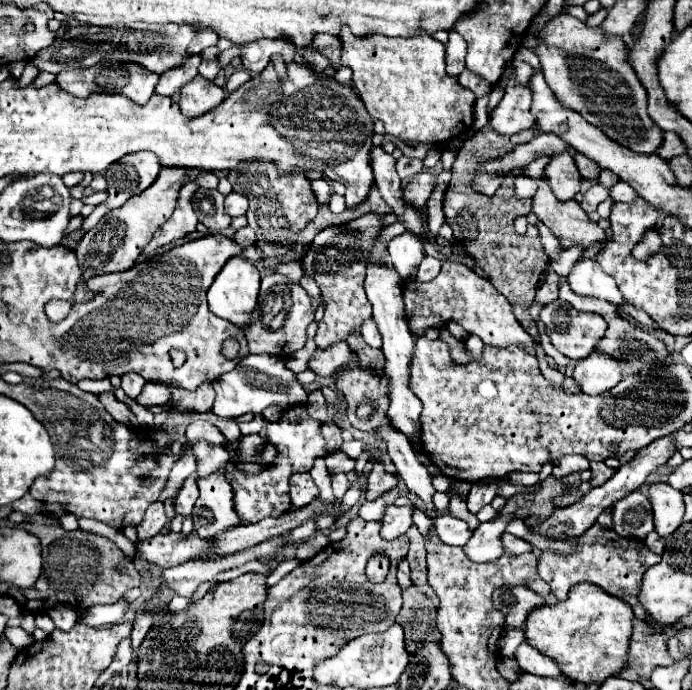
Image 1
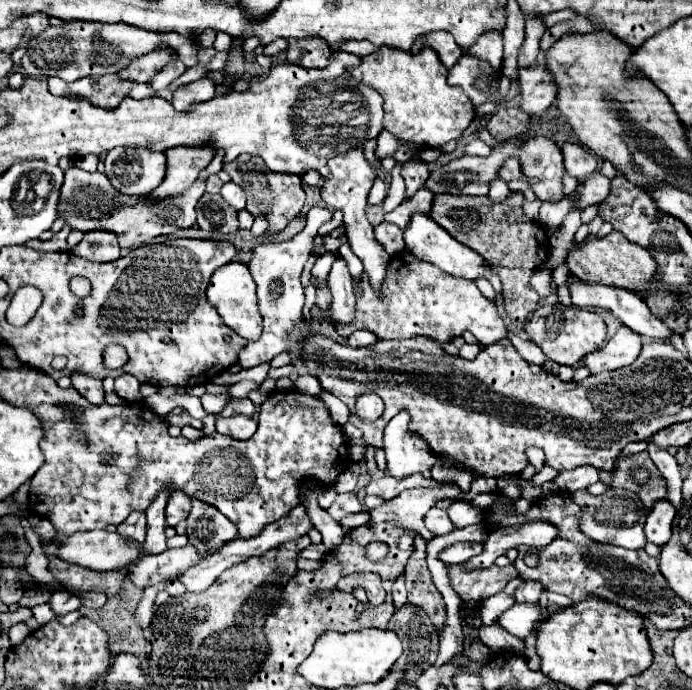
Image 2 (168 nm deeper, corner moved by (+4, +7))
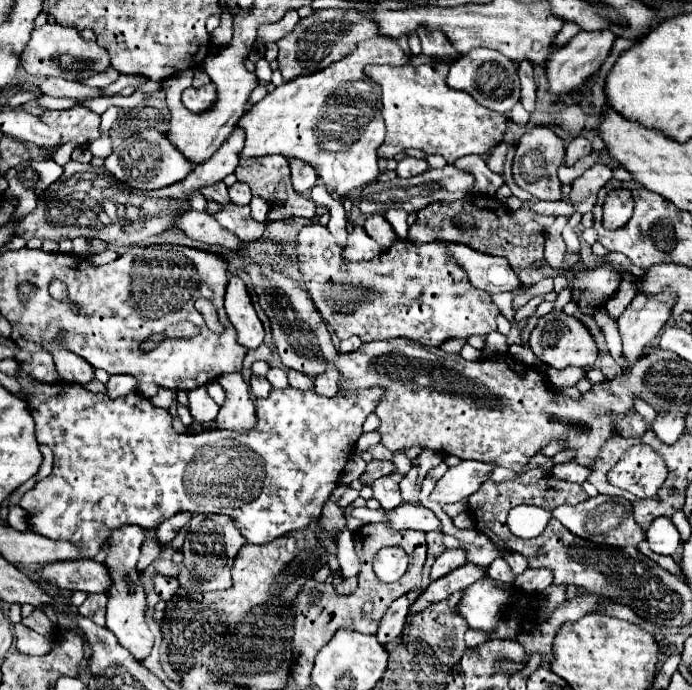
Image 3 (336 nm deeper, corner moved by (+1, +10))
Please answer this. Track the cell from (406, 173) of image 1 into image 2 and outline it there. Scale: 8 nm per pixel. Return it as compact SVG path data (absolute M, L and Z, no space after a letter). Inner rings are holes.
M398 162L394 168L392 168L392 180L390 180L390 188L388 188L388 194L386 194L386 200L384 200L384 212L390 212L394 210L404 198L404 180L402 180L402 162Z

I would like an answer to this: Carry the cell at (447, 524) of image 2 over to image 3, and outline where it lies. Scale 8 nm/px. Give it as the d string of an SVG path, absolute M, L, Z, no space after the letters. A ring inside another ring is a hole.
M399 505L397 509L393 511L387 511L385 513L385 521L389 529L395 529L395 531L423 531L423 533L429 533L429 531L435 531L441 527L441 521L437 519L437 515L425 507L413 507L413 505Z

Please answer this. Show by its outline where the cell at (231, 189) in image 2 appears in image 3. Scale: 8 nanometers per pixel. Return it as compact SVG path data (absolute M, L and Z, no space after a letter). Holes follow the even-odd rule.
M235 183L229 187L229 197L235 205L249 205L251 201L251 189L245 183Z

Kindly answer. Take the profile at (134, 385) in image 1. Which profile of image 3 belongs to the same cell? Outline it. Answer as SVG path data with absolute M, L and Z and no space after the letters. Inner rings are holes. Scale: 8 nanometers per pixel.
M111 375L109 381L105 383L107 391L105 395L115 399L115 397L121 397L121 395L127 395L127 393L133 393L135 391L135 377L127 377L127 375Z

